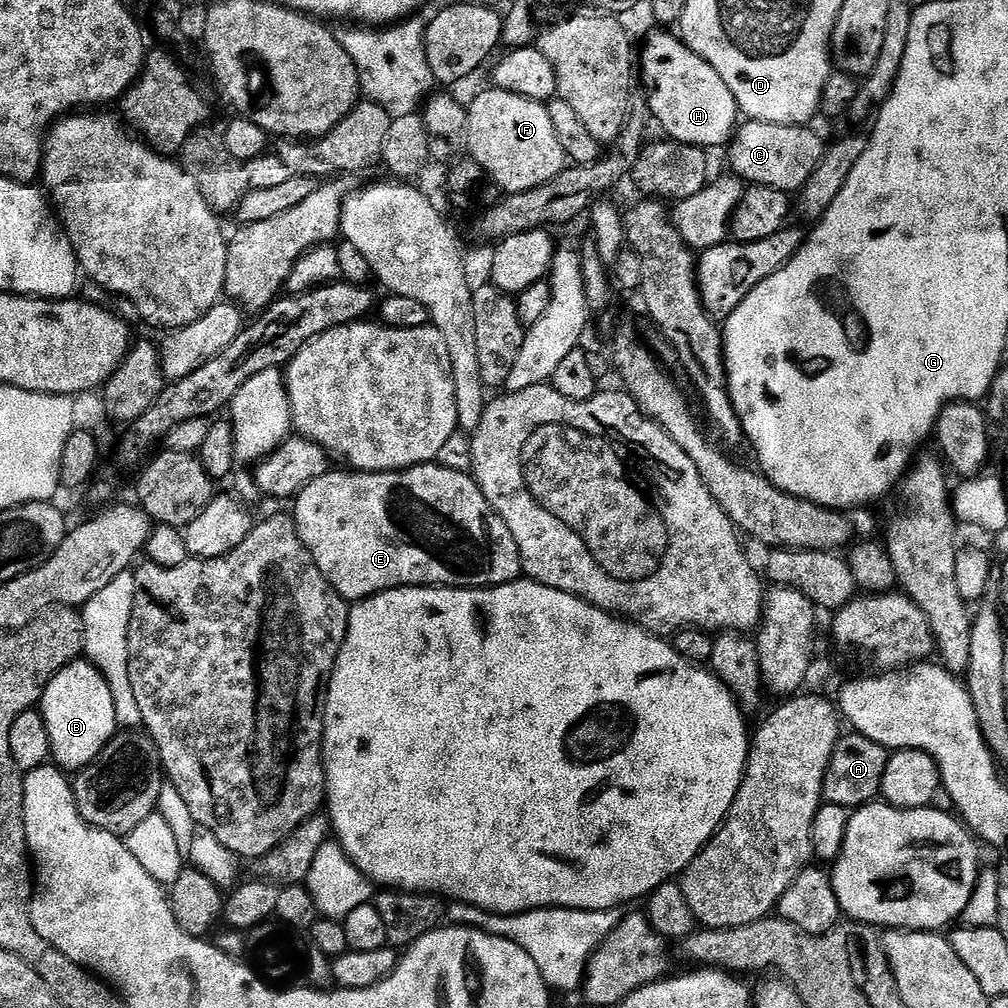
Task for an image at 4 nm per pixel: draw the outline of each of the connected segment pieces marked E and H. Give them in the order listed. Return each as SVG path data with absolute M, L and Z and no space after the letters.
M440 463L416 464L401 472L330 470L294 497L296 532L339 596L359 602L391 588L496 588L521 575L514 534L486 502L475 479Z
M656 30L660 32L652 32L648 36L648 41L644 44L644 49L639 49L638 52L638 76L644 79L644 88L648 91L649 100L646 100L646 108L650 113L651 119L653 121L656 120L658 123L664 127L663 135L665 137L671 138L673 140L677 140L679 144L693 144L696 148L703 148L705 150L713 150L712 148L720 148L723 149L725 145L729 143L733 139L734 133L738 128L738 119L736 120L736 116L738 117L738 109L736 107L736 99L734 98L734 94L730 94L730 86L726 86L726 82L722 82L722 77L718 75L718 70L714 70L714 66L710 66L710 62L706 62L702 59L698 54L694 54L694 50L690 50L688 45L684 43L683 39L679 35L673 34L671 36L671 31L668 30Z

